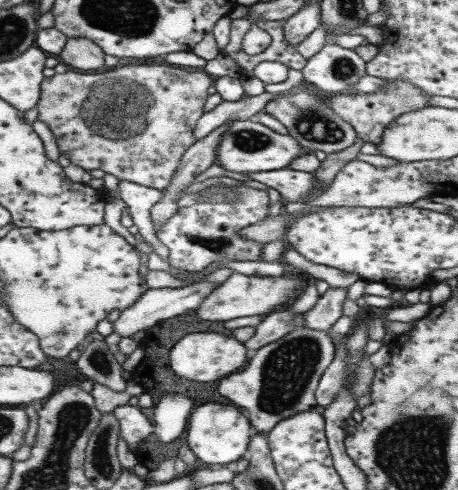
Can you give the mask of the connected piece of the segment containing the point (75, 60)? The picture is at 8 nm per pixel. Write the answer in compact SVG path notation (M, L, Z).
M86 37L67 38L65 47L56 55L60 62L76 71L101 71L105 52Z

